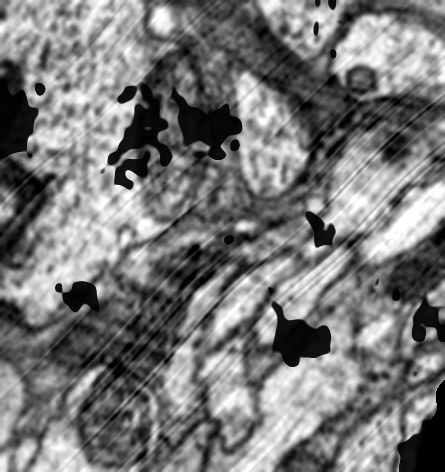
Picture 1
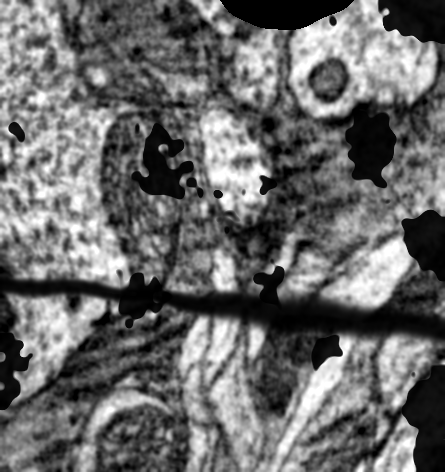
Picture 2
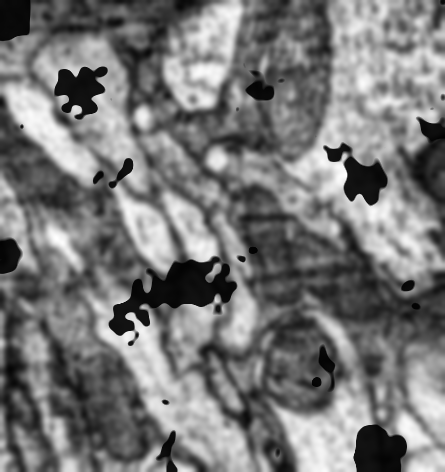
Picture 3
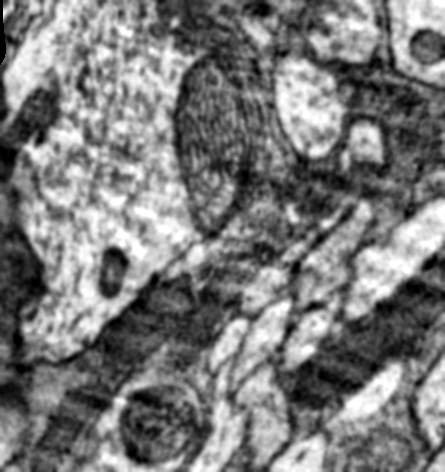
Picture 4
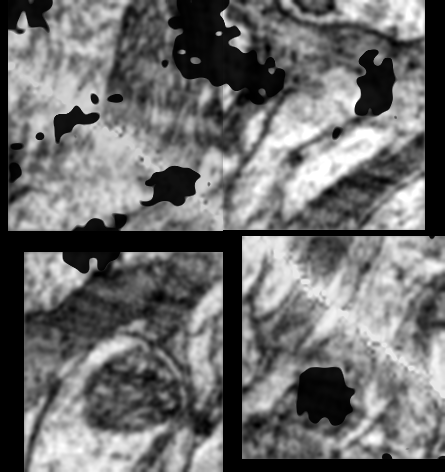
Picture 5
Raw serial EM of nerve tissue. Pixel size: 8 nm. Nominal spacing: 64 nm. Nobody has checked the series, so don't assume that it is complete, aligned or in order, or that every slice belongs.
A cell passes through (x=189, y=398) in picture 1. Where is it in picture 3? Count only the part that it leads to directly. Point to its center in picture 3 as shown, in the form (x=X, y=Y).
(x=236, y=336)

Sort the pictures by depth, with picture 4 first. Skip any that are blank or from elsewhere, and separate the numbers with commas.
4, 2, 5, 3, 1

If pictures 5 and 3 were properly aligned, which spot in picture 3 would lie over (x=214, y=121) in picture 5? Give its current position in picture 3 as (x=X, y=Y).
(x=223, y=117)

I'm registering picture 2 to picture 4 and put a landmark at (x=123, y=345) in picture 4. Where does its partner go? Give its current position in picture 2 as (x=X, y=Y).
(x=85, y=380)

